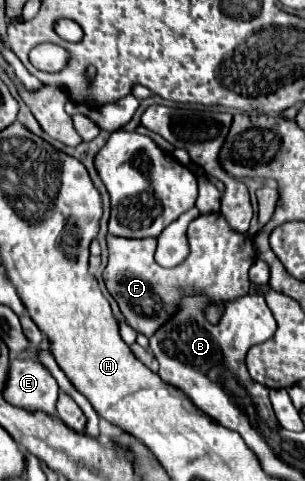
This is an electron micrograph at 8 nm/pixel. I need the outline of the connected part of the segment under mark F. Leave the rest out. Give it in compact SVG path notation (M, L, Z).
M221 213L199 215L188 226L190 251L185 261L177 267L165 269L155 261L157 239L127 239L107 235L109 263L103 271L105 285L115 297L125 321L145 337L151 337L161 325L165 325L181 309L181 301L187 295L205 295L209 305L205 317L209 323L217 323L225 311L227 301L235 301L249 293L247 271L255 263L255 249L251 237L233 233Z

